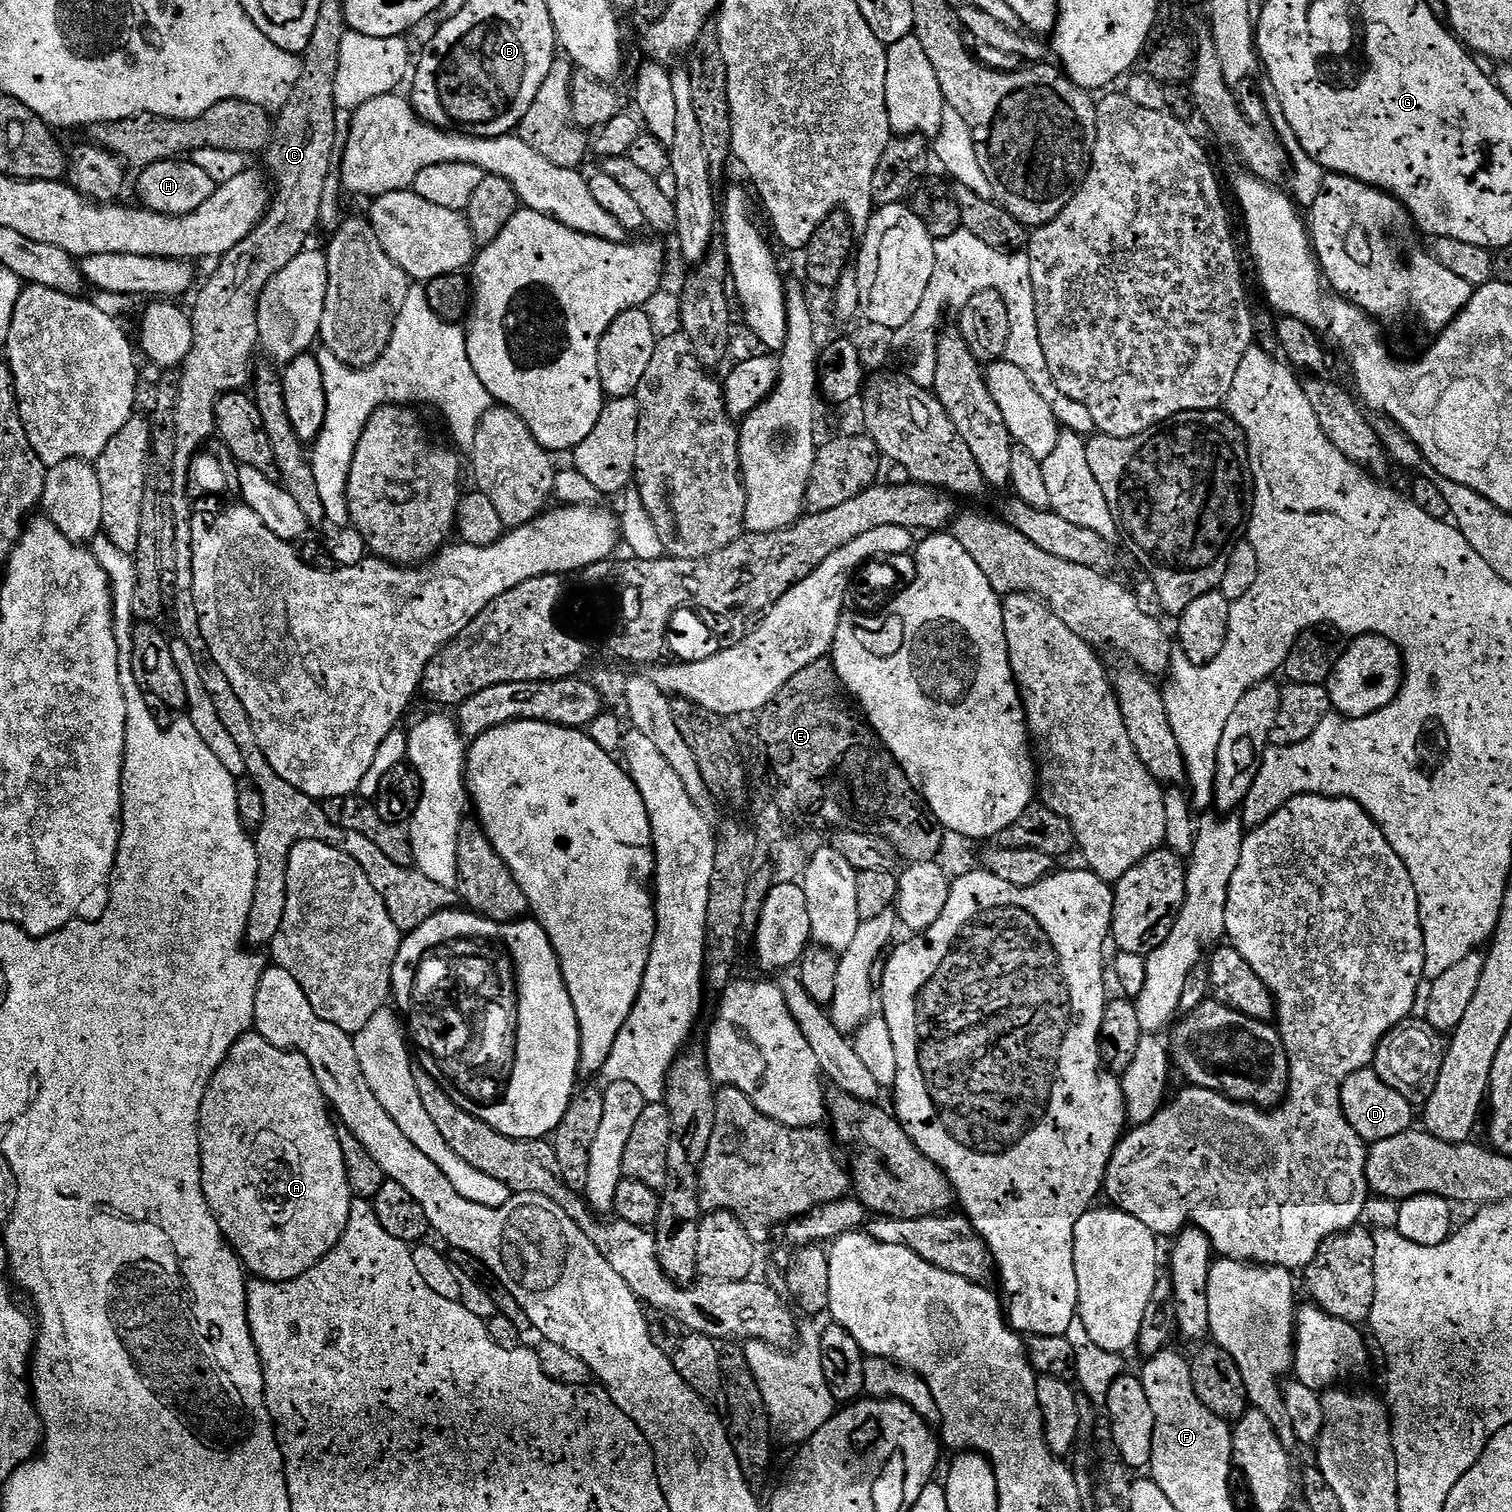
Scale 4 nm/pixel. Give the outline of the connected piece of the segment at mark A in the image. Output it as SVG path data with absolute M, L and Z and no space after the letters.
M253 1030L247 1032L230 1050L230 1054L218 1066L218 1070L212 1075L210 1086L202 1098L200 1107L200 1165L202 1166L202 1190L208 1199L210 1210L222 1230L224 1239L232 1245L232 1251L240 1258L241 1264L253 1277L269 1280L270 1282L286 1282L306 1274L330 1250L338 1246L346 1226L350 1222L350 1212L354 1199L350 1190L350 1182L346 1172L346 1162L342 1146L336 1133L337 1125L332 1124L333 1117L330 1115L330 1105L328 1099L322 1094L322 1086L318 1086L318 1078L314 1078L314 1070L310 1062L300 1052L293 1052L287 1048L279 1048L266 1038L262 1038L260 1033Z

